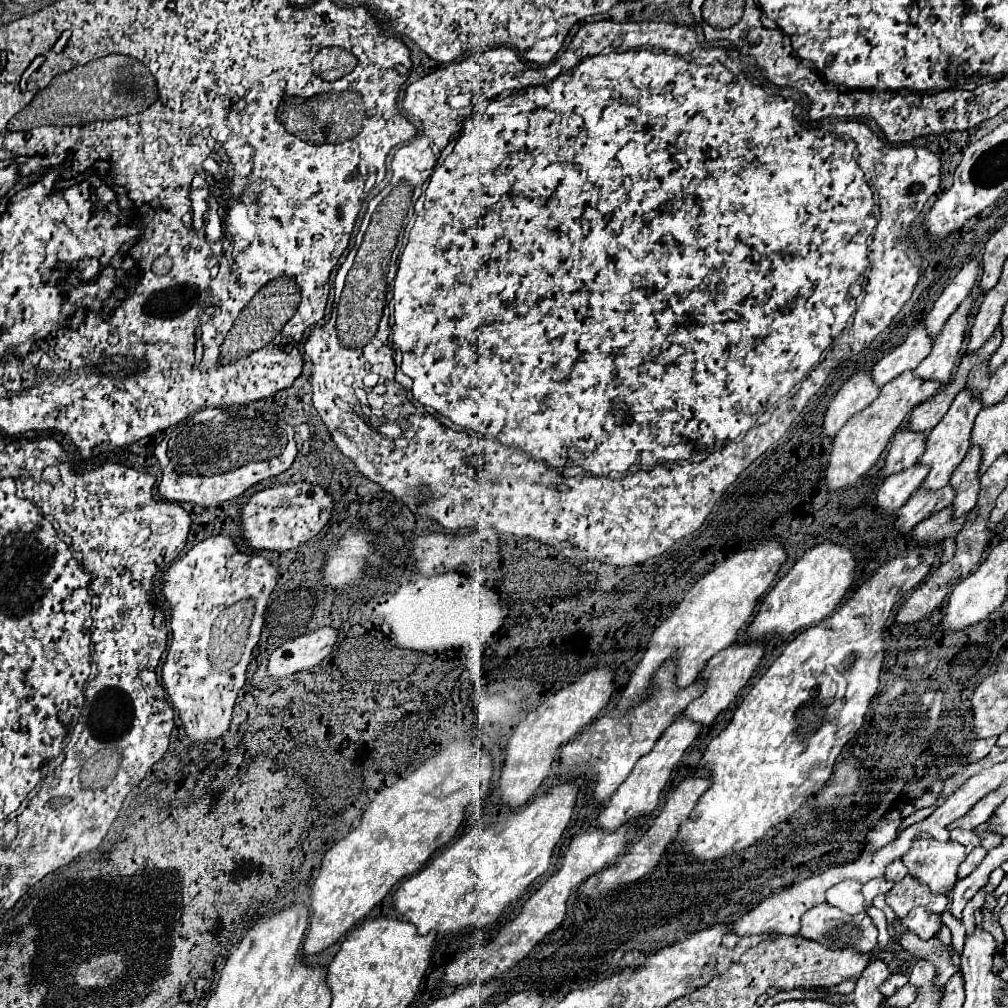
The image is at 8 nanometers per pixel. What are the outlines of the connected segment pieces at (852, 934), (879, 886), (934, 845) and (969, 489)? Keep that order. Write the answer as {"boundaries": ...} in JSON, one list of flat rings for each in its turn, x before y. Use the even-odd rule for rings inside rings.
{"boundaries":[[[821,902,813,908,809,908,803,918,801,918,801,936,809,938,809,940,817,940,823,946,835,950,835,948,851,948,855,952,861,954,871,954,873,948,877,946,877,926,871,922,871,918,867,914,843,914,841,910,829,906,827,902]],[[875,878,875,880,865,882,865,884,863,884,863,896,865,896,865,904,867,904,867,908,873,904,873,898,875,898,877,894,885,894,885,892,889,892,891,886,893,886,893,884,891,884,889,880,885,880,885,878]],[[919,836,901,860,909,874,927,884,933,894,949,896,957,882,957,868,965,856,965,848,957,842,939,842,931,836]],[[971,446,967,456,963,458,963,462,951,474,949,486,955,490,953,518,961,518,961,516,969,514,977,504,977,490,979,490,977,470,979,470,979,464,981,464,981,450]]]}

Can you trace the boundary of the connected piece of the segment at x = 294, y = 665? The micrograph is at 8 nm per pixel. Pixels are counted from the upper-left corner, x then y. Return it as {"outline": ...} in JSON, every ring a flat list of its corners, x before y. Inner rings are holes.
{"outline":[[319,628,311,634,287,640,279,648,275,648,269,656,269,674,275,680,291,676,301,670,309,670,317,666,333,648,337,640,337,632,333,628]]}

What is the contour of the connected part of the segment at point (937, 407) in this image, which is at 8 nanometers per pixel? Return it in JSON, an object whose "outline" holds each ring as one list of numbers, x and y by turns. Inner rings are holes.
{"outline":[[997,328,997,332,985,342,983,348,979,348,977,352,973,354,965,354,961,358,961,364,953,376,953,380,947,384,947,388,941,388,933,398,925,400,923,404,919,404,913,412,911,412,911,418,909,418,909,430,911,432,929,432,933,430,939,420,945,416,945,412,949,410,953,398,965,388,965,380,967,380,967,374,969,370,975,366,975,364,981,364,981,362,987,362,991,358,991,354,999,348,1001,344,1001,330]]}

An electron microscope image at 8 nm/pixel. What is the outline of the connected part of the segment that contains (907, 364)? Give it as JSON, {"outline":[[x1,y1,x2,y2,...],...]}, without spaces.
{"outline":[[923,324,915,326,899,348,895,348,891,354,881,358,873,366,873,370,871,370,873,382,877,386,885,386,899,374,903,374,907,370,915,370,925,360,925,356,931,352,931,346,933,346,933,338,929,338,929,334,925,334]]}

